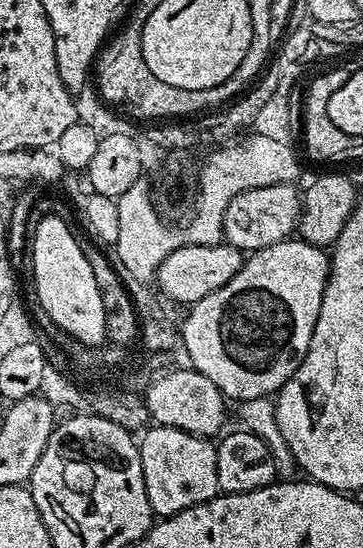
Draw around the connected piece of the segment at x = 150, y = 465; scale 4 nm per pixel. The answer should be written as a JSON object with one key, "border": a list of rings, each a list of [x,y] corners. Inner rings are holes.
{"border":[[[154,424],[140,434],[139,448],[141,451],[141,466],[143,467],[143,483],[147,487],[147,499],[158,518],[170,517],[187,507],[195,507],[199,503],[218,496],[219,475],[215,475],[217,446],[210,438],[196,437],[182,429]]]}

